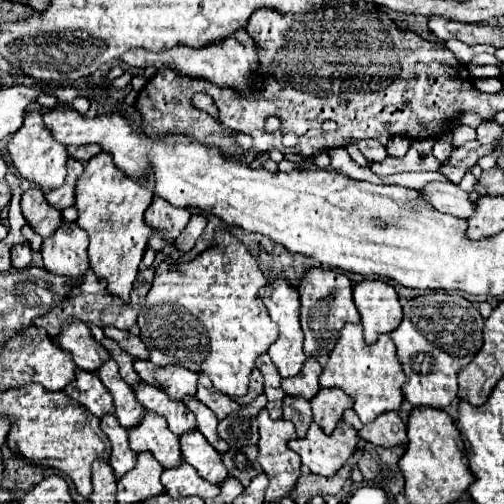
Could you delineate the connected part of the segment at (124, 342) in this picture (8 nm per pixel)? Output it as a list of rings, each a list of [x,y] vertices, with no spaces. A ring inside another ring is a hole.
[[[108,325],[108,329],[104,329],[106,337],[114,339],[126,353],[130,353],[132,357],[140,357],[140,359],[148,359],[148,349],[146,345],[140,341],[138,335],[132,335],[130,331],[124,333],[122,329],[112,329],[112,325]]]

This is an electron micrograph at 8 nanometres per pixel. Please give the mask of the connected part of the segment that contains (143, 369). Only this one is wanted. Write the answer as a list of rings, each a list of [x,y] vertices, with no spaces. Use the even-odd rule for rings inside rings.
[[[134,359],[134,363],[138,373],[144,373],[140,375],[144,381],[164,389],[172,399],[182,401],[186,395],[196,395],[196,381],[198,381],[196,373],[180,369],[178,365],[166,365],[166,369],[158,369],[150,361]]]

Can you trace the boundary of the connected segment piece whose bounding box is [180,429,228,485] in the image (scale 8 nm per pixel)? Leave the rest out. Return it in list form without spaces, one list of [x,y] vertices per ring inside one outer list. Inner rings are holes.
[[[190,429],[188,433],[180,435],[180,445],[182,445],[182,459],[190,463],[200,477],[206,481],[220,485],[220,481],[228,475],[226,467],[222,465],[220,453],[200,437],[198,429]]]

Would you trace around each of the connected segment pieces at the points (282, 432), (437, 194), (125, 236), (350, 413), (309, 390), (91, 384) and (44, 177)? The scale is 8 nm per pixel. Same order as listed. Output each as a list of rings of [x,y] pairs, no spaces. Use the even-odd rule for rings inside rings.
[[[262,409],[258,413],[258,423],[260,423],[258,461],[260,461],[264,473],[270,479],[270,485],[266,489],[266,499],[268,501],[276,501],[276,499],[282,499],[282,497],[290,495],[290,491],[294,489],[296,479],[300,477],[300,457],[288,447],[288,441],[296,439],[296,427],[290,421],[284,421],[284,419],[278,419],[278,421],[270,419],[266,409]]]
[[[430,183],[422,189],[422,193],[426,193],[428,201],[442,213],[450,213],[464,219],[476,213],[476,203],[466,191],[462,191],[454,183]]]
[[[100,151],[92,161],[86,163],[82,177],[76,183],[76,209],[78,209],[78,225],[90,235],[90,269],[108,281],[108,291],[118,295],[124,303],[134,287],[138,267],[142,255],[148,247],[148,239],[152,235],[152,227],[144,221],[144,213],[154,197],[152,189],[152,169],[148,171],[144,181],[130,179],[124,171],[116,169],[112,155]]]
[[[348,409],[344,413],[344,421],[350,423],[362,439],[372,439],[374,445],[394,447],[406,443],[406,423],[398,413],[382,413],[380,417],[376,417],[376,421],[372,421],[372,425],[362,425],[362,421],[356,417],[356,411]]]
[[[308,357],[304,361],[302,371],[296,377],[288,377],[282,379],[282,389],[288,395],[298,395],[304,399],[312,399],[316,395],[316,391],[320,389],[318,385],[318,375],[322,373],[322,365],[318,363],[316,357]]]
[[[76,369],[76,377],[64,387],[64,393],[68,393],[68,397],[84,405],[96,417],[114,413],[112,395],[108,393],[108,389],[104,389],[96,373],[84,373],[84,369]]]
[[[40,111],[26,113],[24,125],[12,135],[12,139],[8,143],[8,153],[10,153],[12,165],[18,169],[18,175],[26,177],[34,185],[38,185],[42,191],[56,189],[64,183],[68,151],[66,151],[66,145],[60,145],[60,141],[56,141],[52,137],[52,133],[48,133],[48,129],[44,129],[44,119],[42,119]]]

